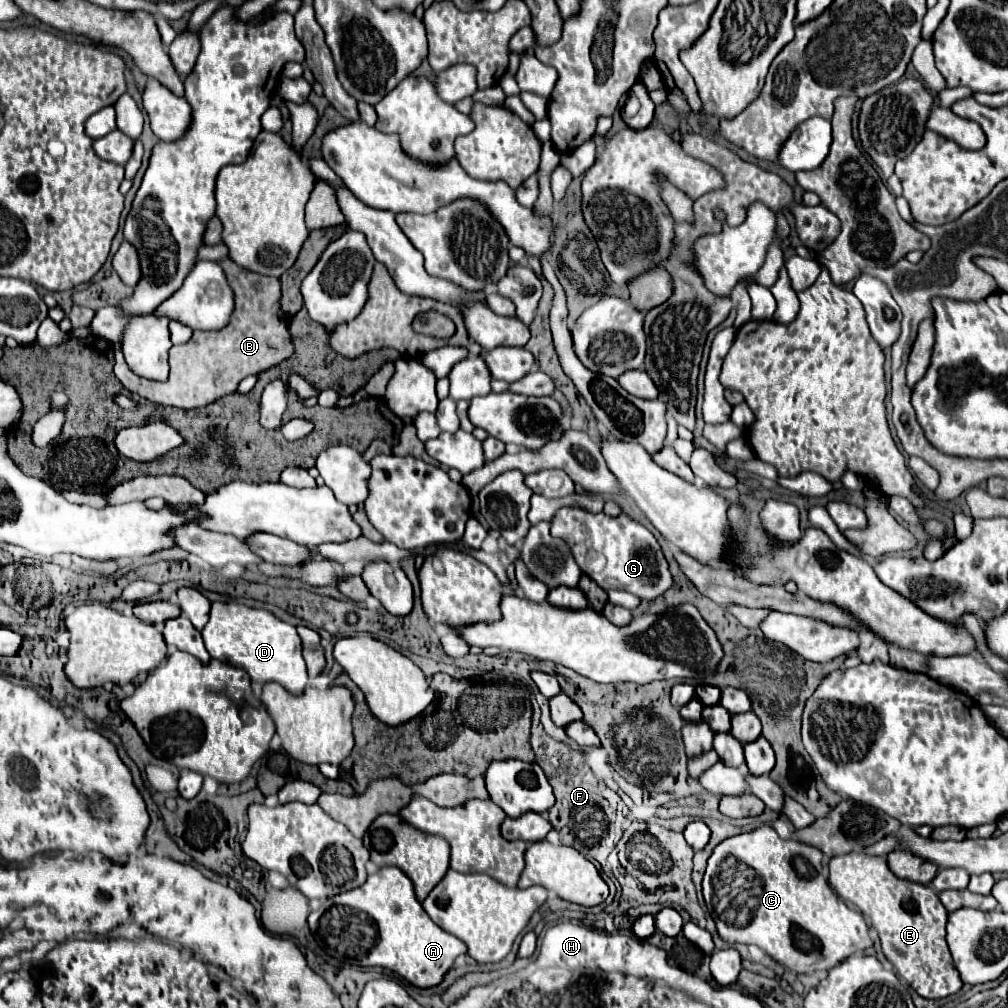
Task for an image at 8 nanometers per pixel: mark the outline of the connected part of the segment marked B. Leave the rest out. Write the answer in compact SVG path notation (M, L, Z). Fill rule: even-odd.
M224 259L220 265L234 291L235 305L230 323L218 331L194 331L188 343L174 345L170 349L170 375L166 381L150 381L134 375L128 369L124 355L116 355L114 375L130 393L140 395L154 405L190 411L234 393L240 379L258 375L260 371L274 367L276 359L282 363L294 353L286 315L280 311L280 281L238 267L230 259Z

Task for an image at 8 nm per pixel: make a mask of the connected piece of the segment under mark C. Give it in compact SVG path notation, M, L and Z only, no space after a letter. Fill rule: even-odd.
M770 825L724 839L708 859L702 889L724 941L758 945L796 973L836 967L848 955L872 947L864 917L842 903L822 875L822 851L796 839L780 839Z

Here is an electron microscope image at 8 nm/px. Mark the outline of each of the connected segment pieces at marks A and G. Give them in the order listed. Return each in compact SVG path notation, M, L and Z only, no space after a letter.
M382 867L378 873L368 875L368 881L360 885L358 889L352 889L348 893L340 893L336 897L330 897L320 905L320 909L312 911L308 917L312 935L316 943L332 957L346 961L350 965L360 965L360 967L386 967L398 975L402 975L406 981L410 981L416 987L434 987L442 983L444 975L450 971L454 965L454 959L460 953L466 953L466 945L440 929L428 913L422 909L420 901L414 895L412 881L408 875L396 867Z
M560 507L552 517L550 533L562 539L584 575L594 579L604 591L628 591L642 601L654 601L672 587L668 561L656 537L626 513L610 517L606 513L586 513L578 507Z

